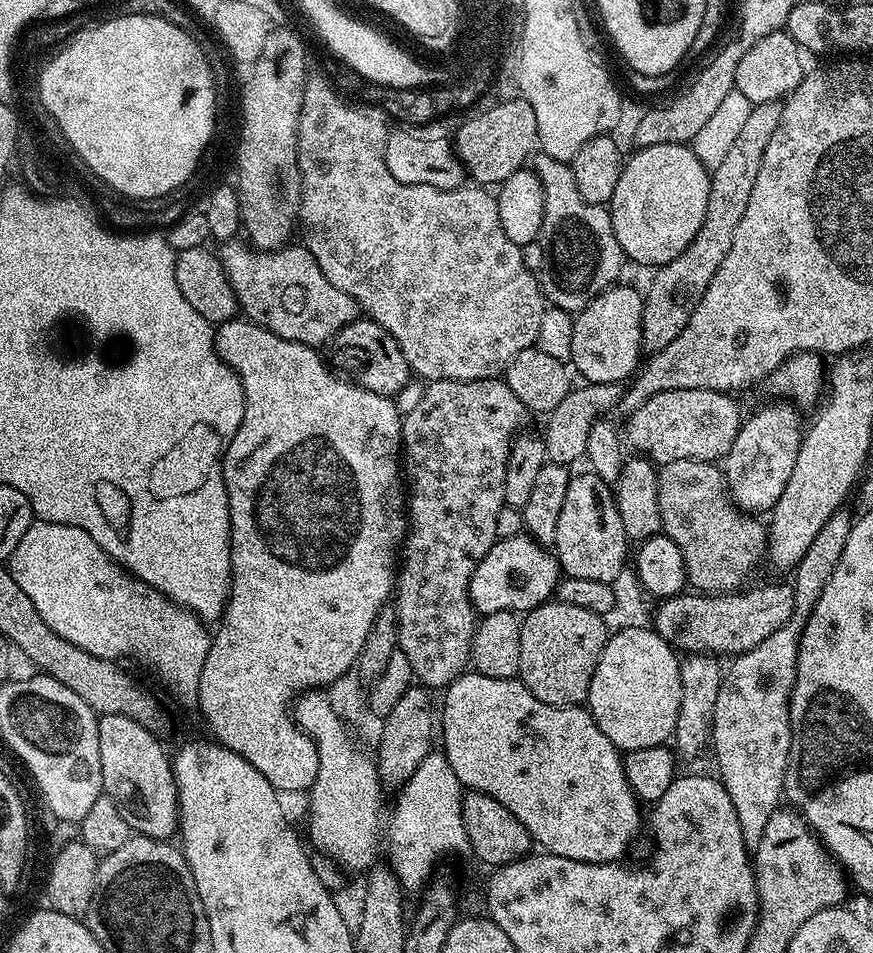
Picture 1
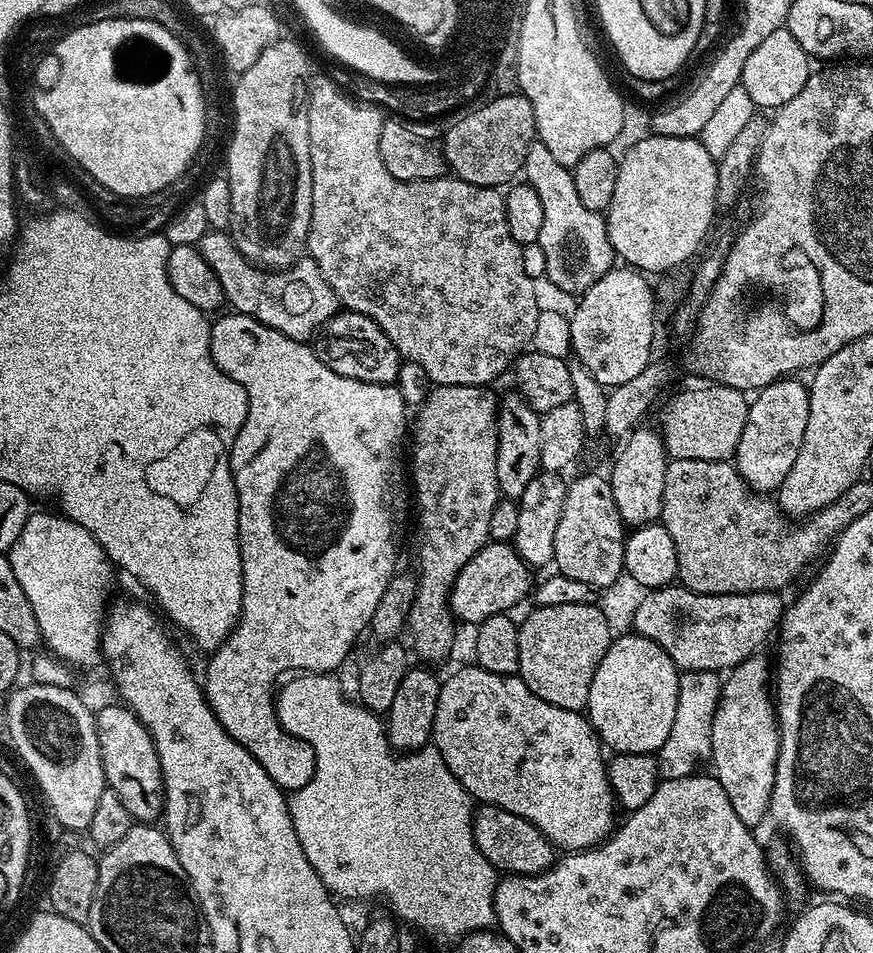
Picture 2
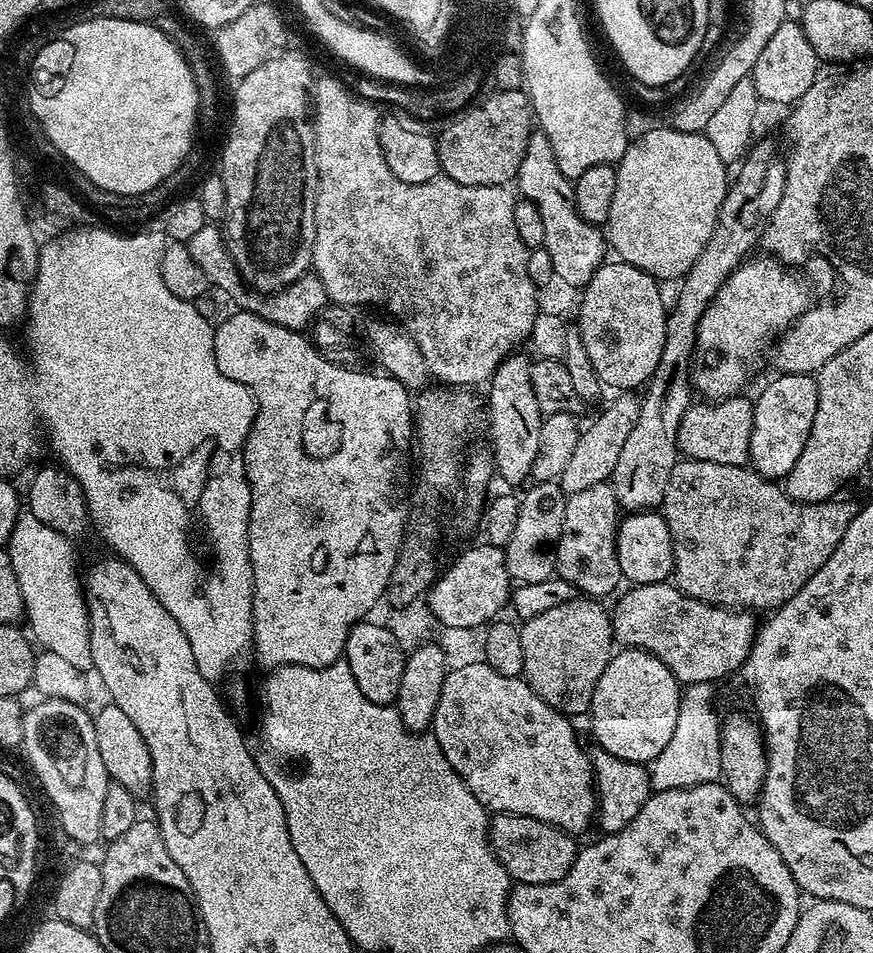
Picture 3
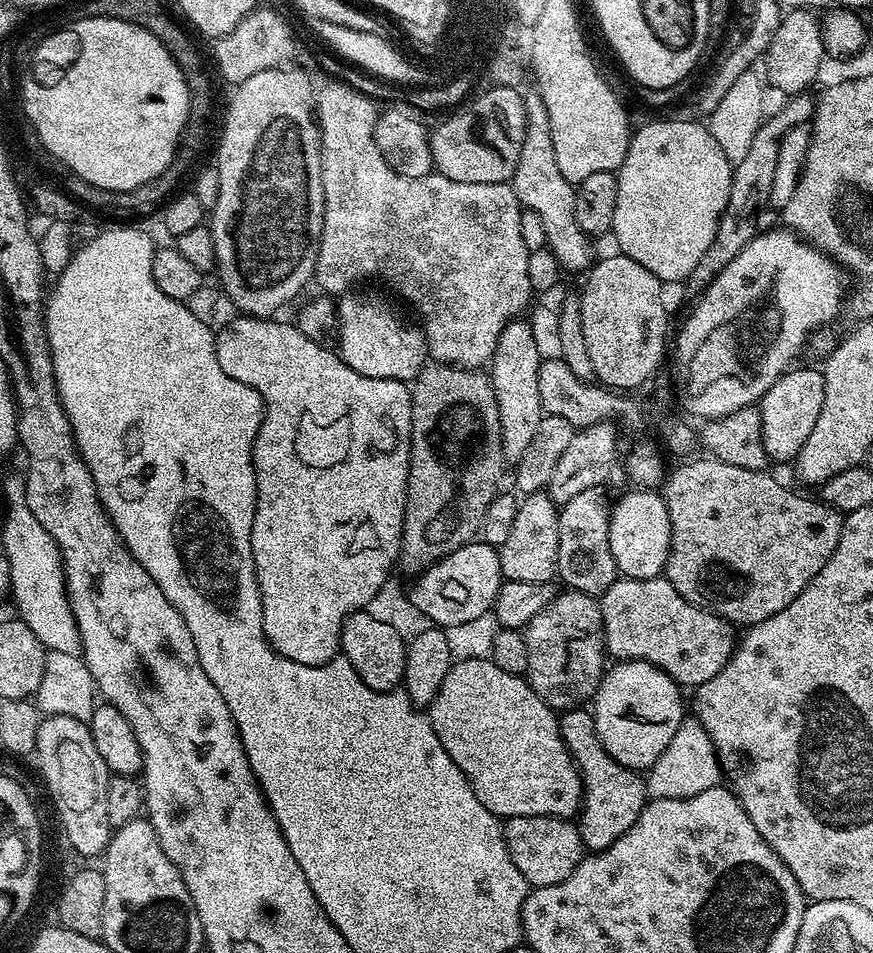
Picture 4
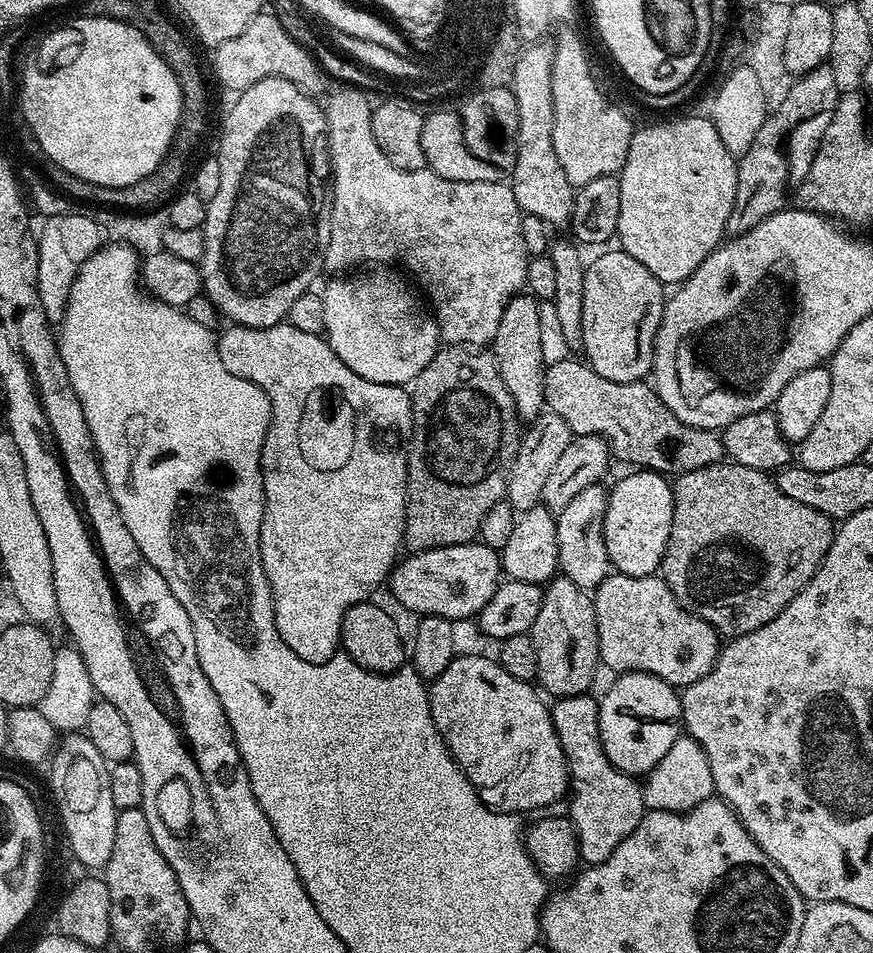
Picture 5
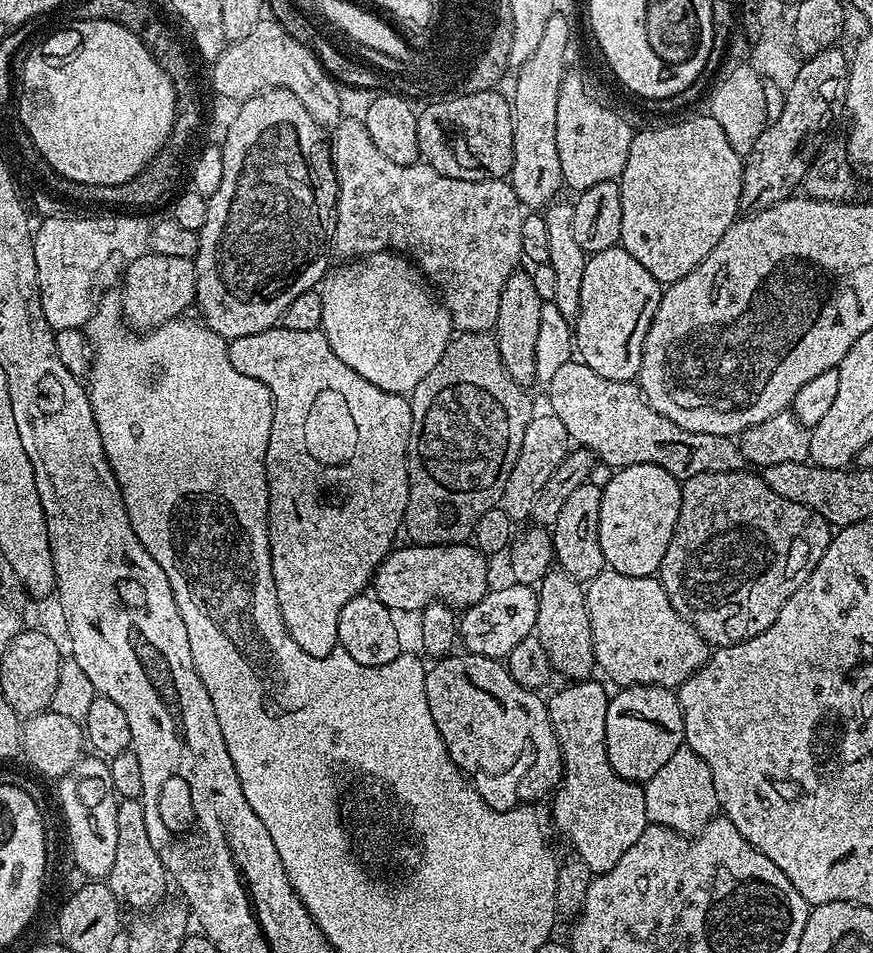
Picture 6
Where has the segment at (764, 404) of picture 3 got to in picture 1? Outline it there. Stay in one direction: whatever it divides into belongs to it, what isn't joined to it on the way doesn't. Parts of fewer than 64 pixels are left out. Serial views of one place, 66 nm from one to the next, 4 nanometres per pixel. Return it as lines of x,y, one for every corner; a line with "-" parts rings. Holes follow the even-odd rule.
788,402
768,403
772,404
741,423
734,446
730,446
722,461
724,483
732,503
749,514
767,513
782,498
782,490
786,490
786,482
790,482
790,473
798,462
802,439
801,413

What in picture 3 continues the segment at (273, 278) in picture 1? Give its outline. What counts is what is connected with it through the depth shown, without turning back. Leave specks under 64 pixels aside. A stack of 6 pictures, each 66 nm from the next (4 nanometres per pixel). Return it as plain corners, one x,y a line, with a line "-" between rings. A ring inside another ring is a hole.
209,222
197,230
194,238
186,241
190,250
190,258
194,258
195,264
200,267
202,274
206,274
209,285
220,292
225,292
236,303
237,309
252,312
255,316
266,318
278,326
286,326
297,330
304,330
315,321
316,317
323,313
326,307
326,297
322,282
315,274
299,276
290,286
280,288
276,292
261,294
248,287
240,279
240,272
234,266
234,258
224,245
224,233
215,223

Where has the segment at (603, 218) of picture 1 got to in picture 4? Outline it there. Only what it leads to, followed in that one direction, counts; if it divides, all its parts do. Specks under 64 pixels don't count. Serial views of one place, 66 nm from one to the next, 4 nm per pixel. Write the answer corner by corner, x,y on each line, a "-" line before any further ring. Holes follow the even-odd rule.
539,91
524,92
526,106
526,138
522,138
522,154
518,154
518,166
511,178
511,186
520,199
521,209
538,214
542,218
542,227
546,230
547,248
558,258
561,269
583,273
593,263
593,241
578,226
574,218
576,209
576,189
566,182
558,171
558,158
554,154
554,138
550,135
550,114
542,102

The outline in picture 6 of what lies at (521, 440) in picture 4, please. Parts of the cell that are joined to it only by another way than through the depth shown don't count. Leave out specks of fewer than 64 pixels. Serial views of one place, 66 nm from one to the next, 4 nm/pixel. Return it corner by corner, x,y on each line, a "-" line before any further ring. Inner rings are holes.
517,270
506,278
506,286
502,286
502,298
498,298
498,318
494,335
498,354
510,374
518,383
528,386
536,380
534,354
538,343
538,329
542,306
545,301
538,298
538,289
534,286
531,271

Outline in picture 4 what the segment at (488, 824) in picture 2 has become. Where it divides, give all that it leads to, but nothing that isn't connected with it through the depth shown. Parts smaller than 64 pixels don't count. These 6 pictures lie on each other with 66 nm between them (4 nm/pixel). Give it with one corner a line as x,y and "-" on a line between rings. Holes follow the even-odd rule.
520,815
509,817
502,827
511,861
514,862
514,866
517,866
518,870
521,870
529,887
541,888
565,881
577,868
578,862
583,860
584,847
579,827
569,819
557,816

